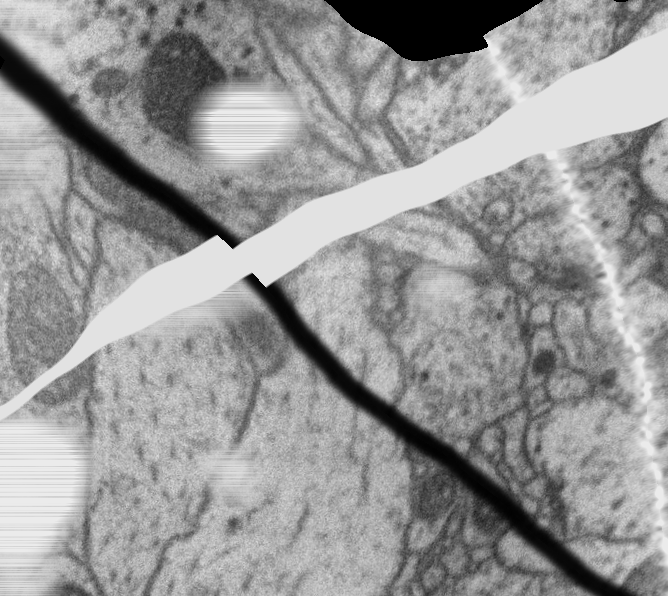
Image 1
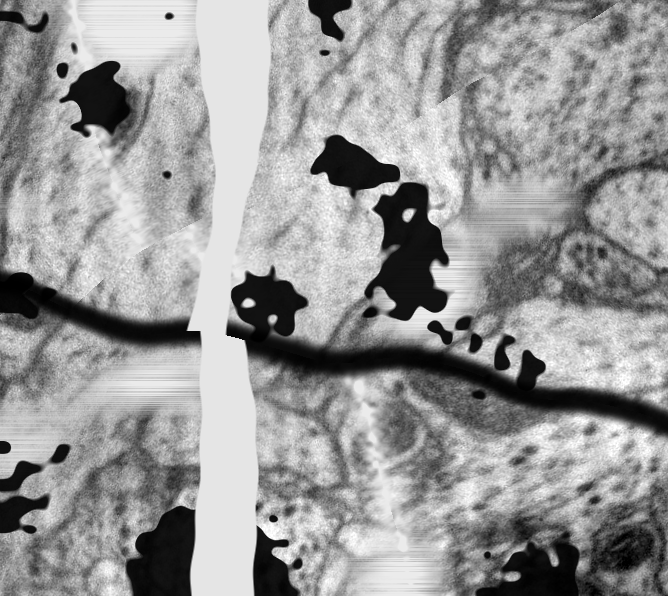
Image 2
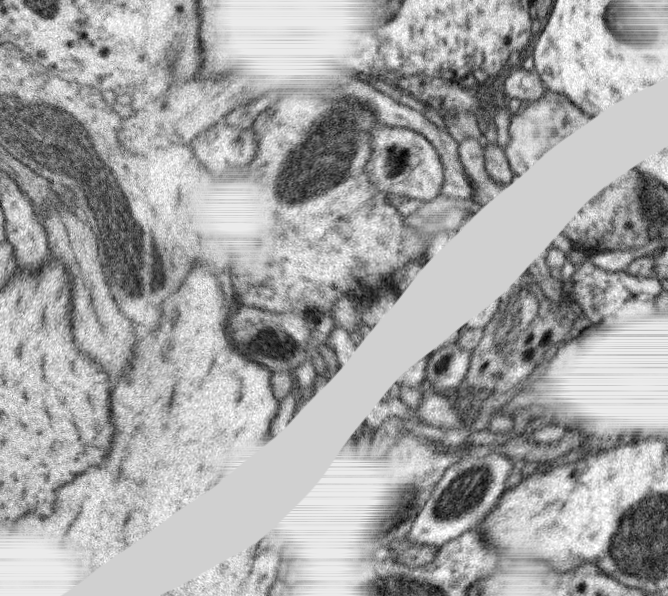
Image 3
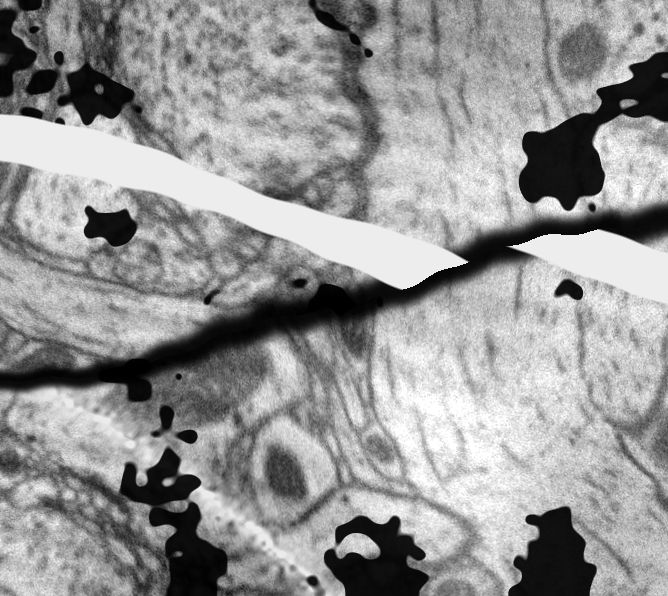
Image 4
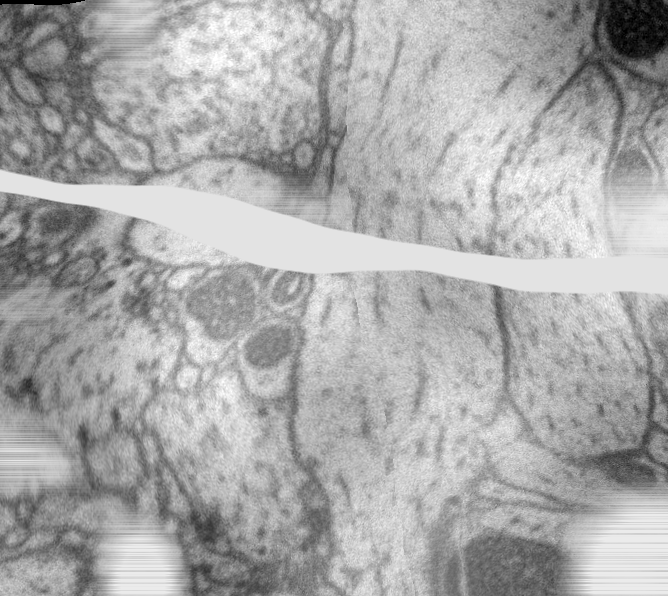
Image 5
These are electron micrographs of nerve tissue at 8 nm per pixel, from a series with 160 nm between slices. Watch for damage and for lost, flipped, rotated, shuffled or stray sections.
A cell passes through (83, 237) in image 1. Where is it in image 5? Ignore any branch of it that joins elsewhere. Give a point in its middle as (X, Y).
(663, 447)

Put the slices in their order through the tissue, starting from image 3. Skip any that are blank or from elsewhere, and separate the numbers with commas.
3, 1, 5, 4, 2

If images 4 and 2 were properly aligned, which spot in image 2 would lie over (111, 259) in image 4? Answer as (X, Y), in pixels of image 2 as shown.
(633, 268)

